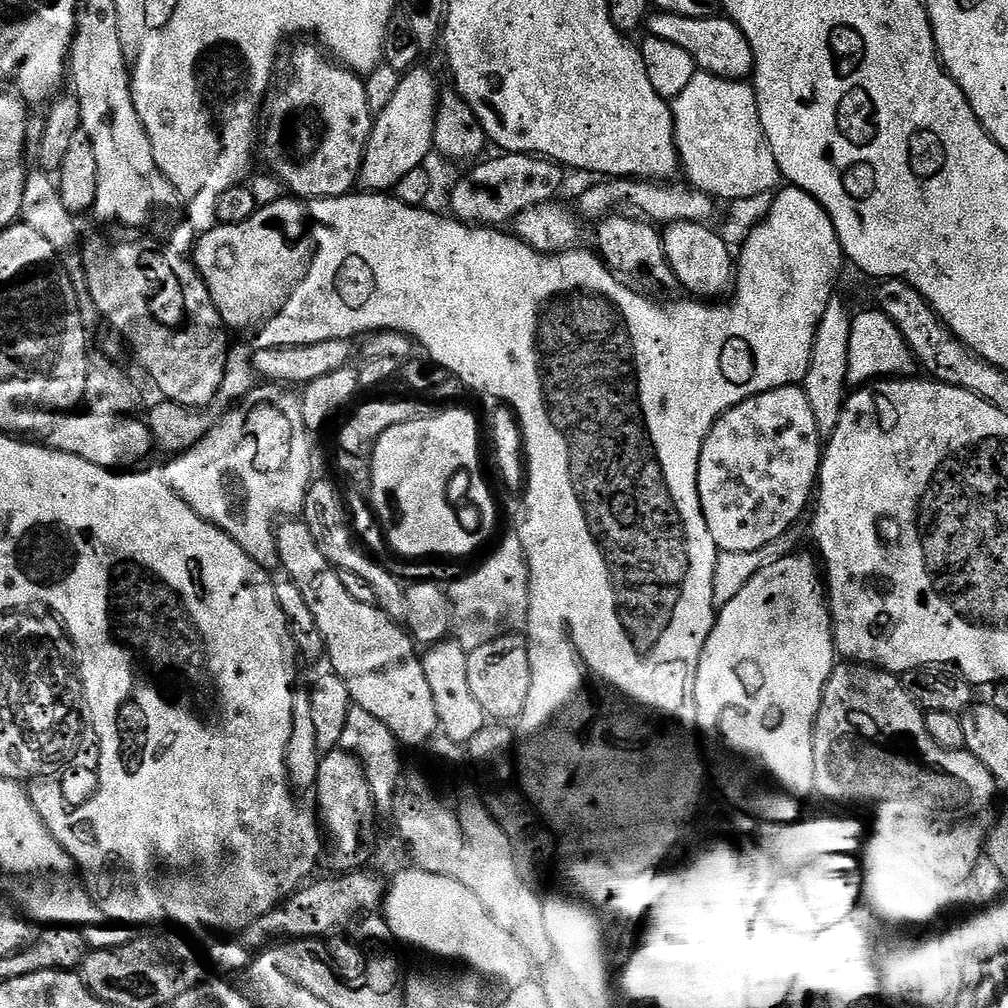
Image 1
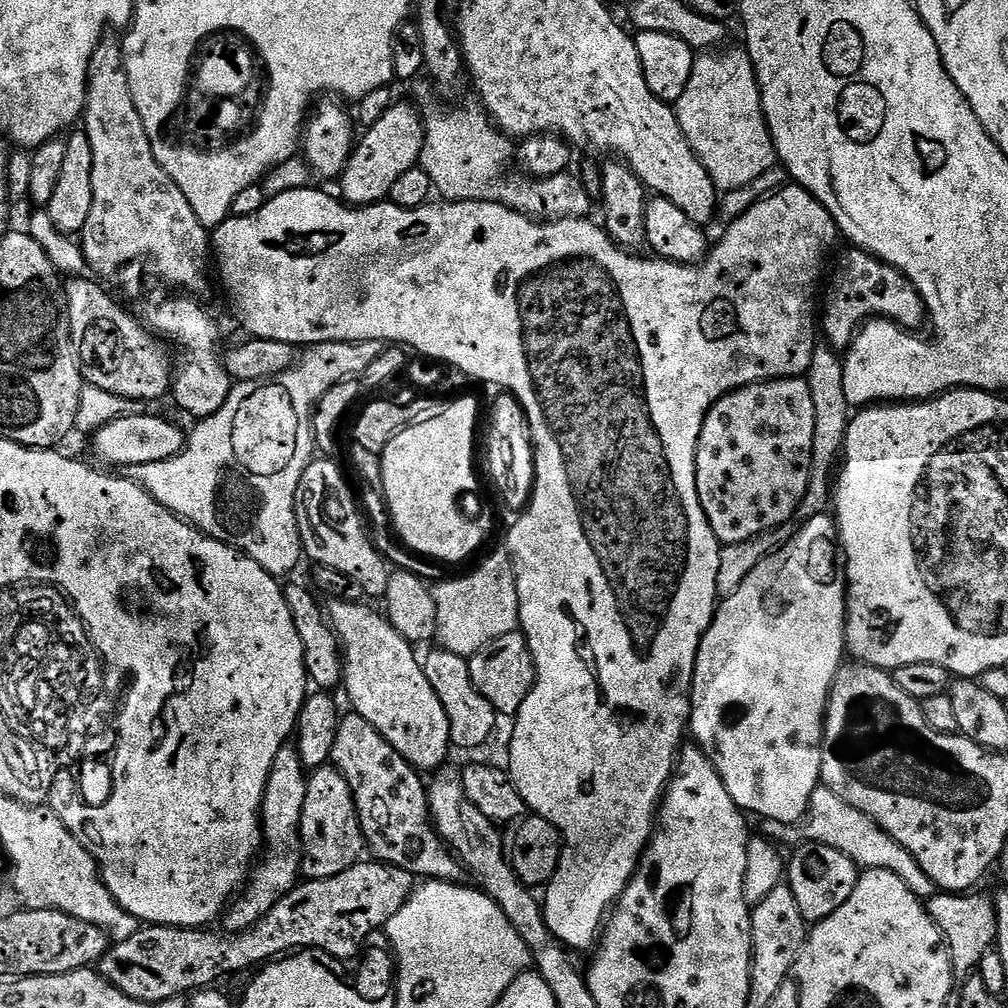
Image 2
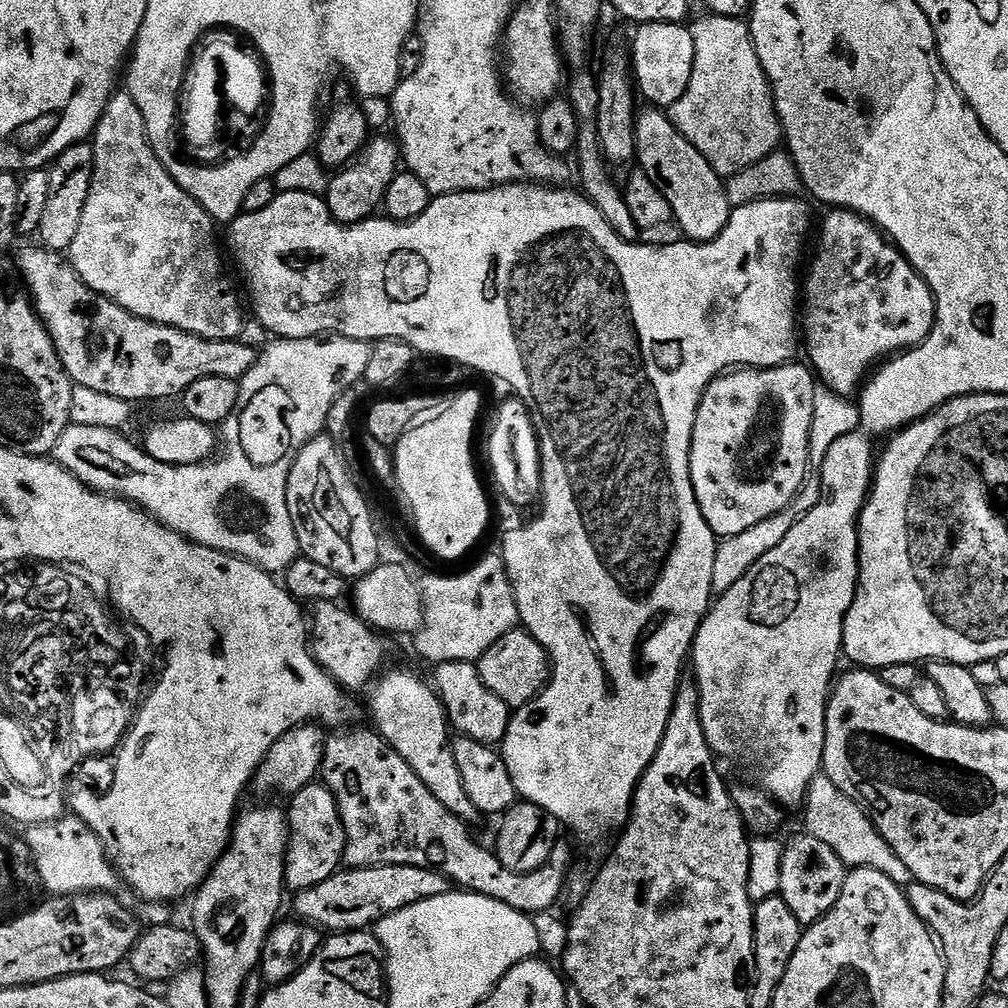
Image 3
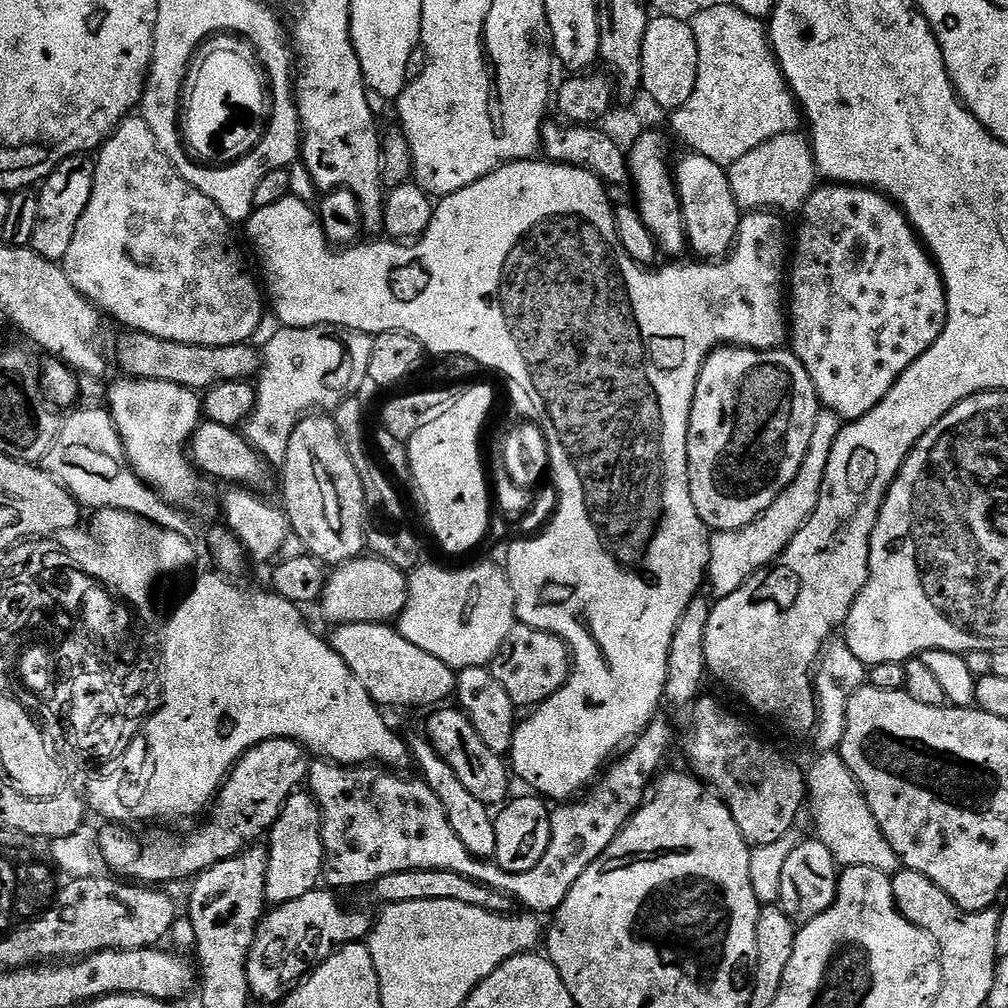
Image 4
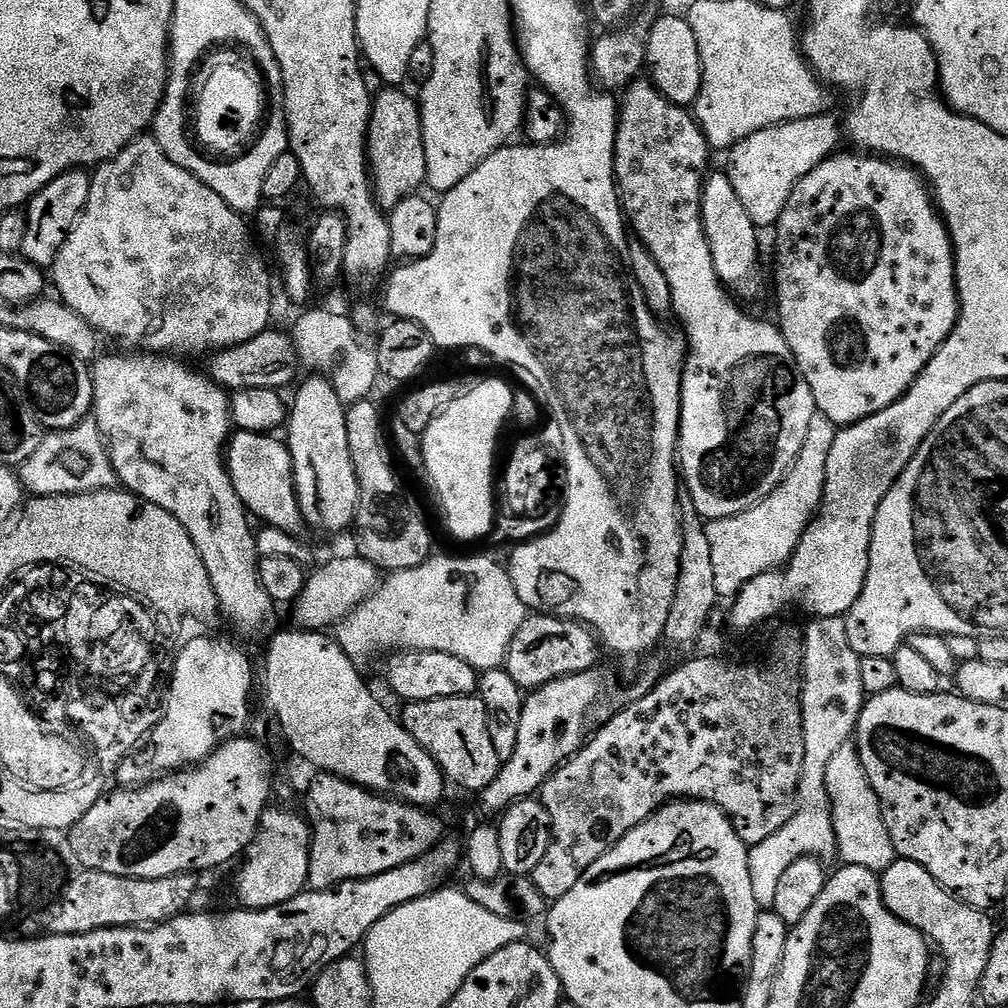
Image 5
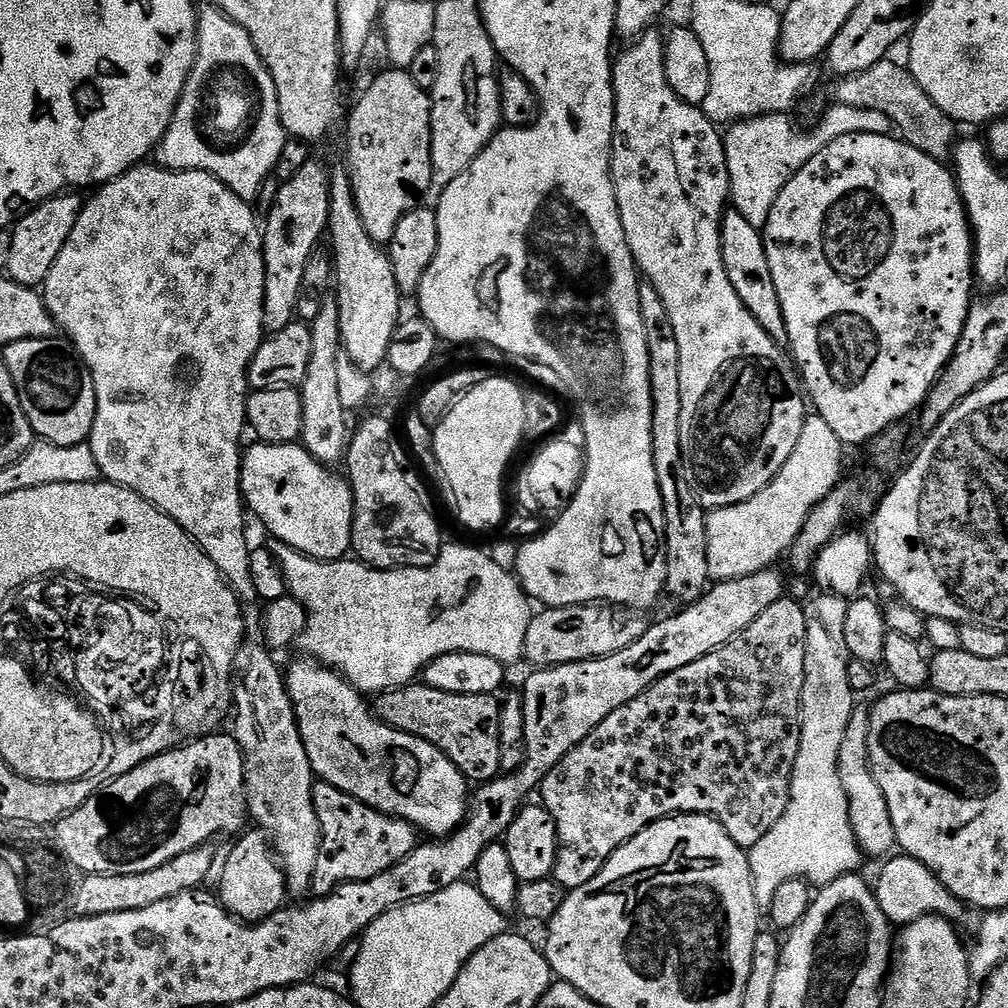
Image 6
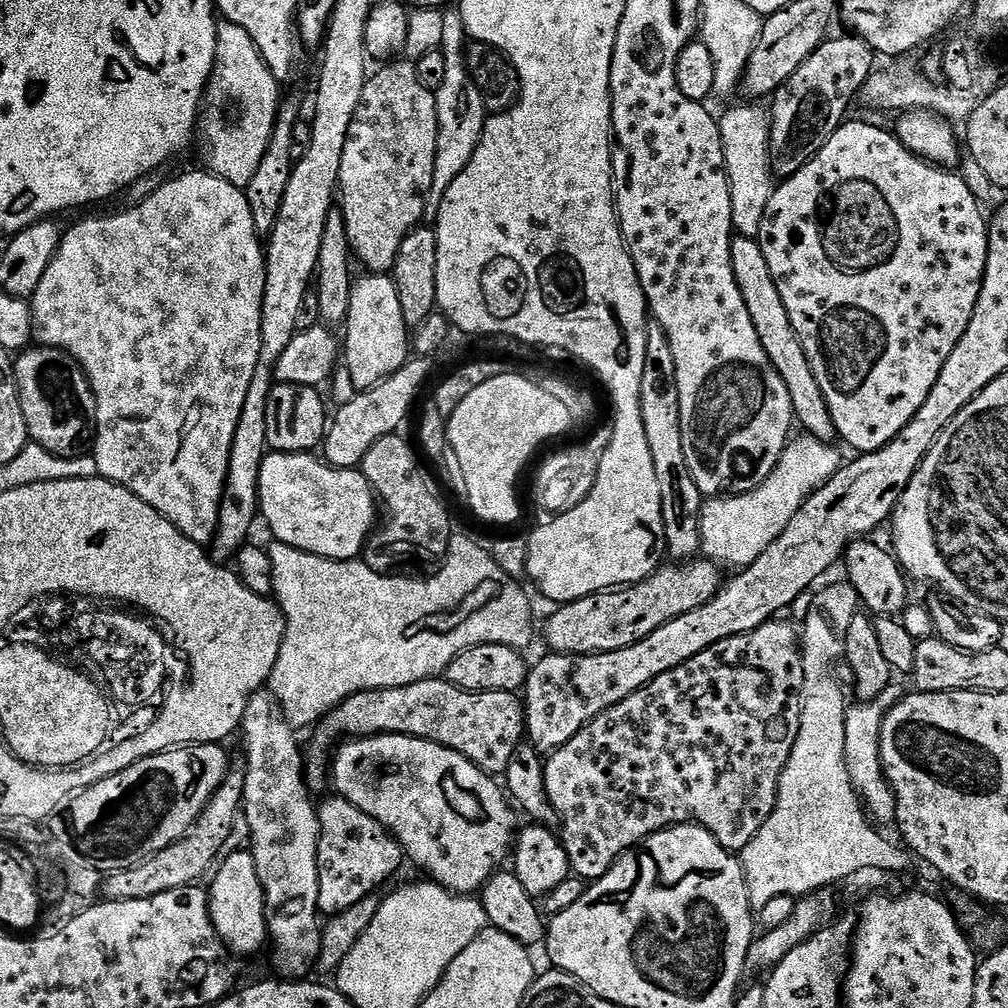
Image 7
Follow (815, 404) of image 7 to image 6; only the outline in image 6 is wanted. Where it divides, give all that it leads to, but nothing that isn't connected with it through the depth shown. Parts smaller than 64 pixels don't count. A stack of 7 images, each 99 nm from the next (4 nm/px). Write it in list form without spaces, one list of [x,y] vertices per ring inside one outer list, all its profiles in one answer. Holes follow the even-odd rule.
[[[728,210],[720,219],[720,241],[726,274],[738,298],[742,298],[742,306],[754,314],[758,326],[762,326],[770,338],[778,342],[787,341],[786,318],[782,318],[782,302],[778,302],[778,289],[774,287],[774,277],[770,275],[770,262],[766,262],[766,246],[761,229],[750,226],[742,214]]]

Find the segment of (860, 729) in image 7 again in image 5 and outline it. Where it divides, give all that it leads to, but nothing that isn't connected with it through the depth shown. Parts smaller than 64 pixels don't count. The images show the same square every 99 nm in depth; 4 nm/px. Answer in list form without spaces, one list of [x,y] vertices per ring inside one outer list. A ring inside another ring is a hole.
[[[855,743],[842,746],[830,754],[830,766],[826,766],[826,794],[832,807],[832,821],[836,835],[836,851],[839,859],[850,866],[862,866],[874,873],[882,873],[898,858],[890,830],[886,830],[886,818],[882,818],[882,806],[878,794],[866,778],[862,758]]]

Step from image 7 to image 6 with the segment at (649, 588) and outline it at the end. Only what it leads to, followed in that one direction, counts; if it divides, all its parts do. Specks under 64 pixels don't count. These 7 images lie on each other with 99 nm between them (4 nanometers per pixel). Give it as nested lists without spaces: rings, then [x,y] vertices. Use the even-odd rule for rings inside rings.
[[[579,604],[565,608],[544,608],[537,611],[530,622],[530,630],[526,630],[526,646],[523,659],[529,660],[536,668],[553,668],[570,662],[597,660],[610,654],[618,654],[618,650],[626,650],[642,634],[647,632],[650,624],[640,614],[632,614],[629,620],[616,616],[617,609],[612,606],[598,604]]]

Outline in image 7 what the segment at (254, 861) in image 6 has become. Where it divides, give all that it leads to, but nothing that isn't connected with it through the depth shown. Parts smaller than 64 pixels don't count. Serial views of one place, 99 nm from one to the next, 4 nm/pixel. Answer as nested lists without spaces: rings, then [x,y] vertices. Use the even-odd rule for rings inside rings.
[[[229,851],[219,861],[218,867],[211,877],[211,880],[213,879],[212,888],[209,887],[207,889],[208,909],[210,910],[210,918],[212,919],[214,930],[218,934],[221,943],[224,944],[225,949],[233,957],[235,957],[234,955],[252,956],[263,944],[265,947],[266,941],[268,940],[268,919],[264,913],[264,891],[262,890],[262,882],[258,878],[258,870],[254,866],[254,858],[252,857],[251,851],[231,852]]]

